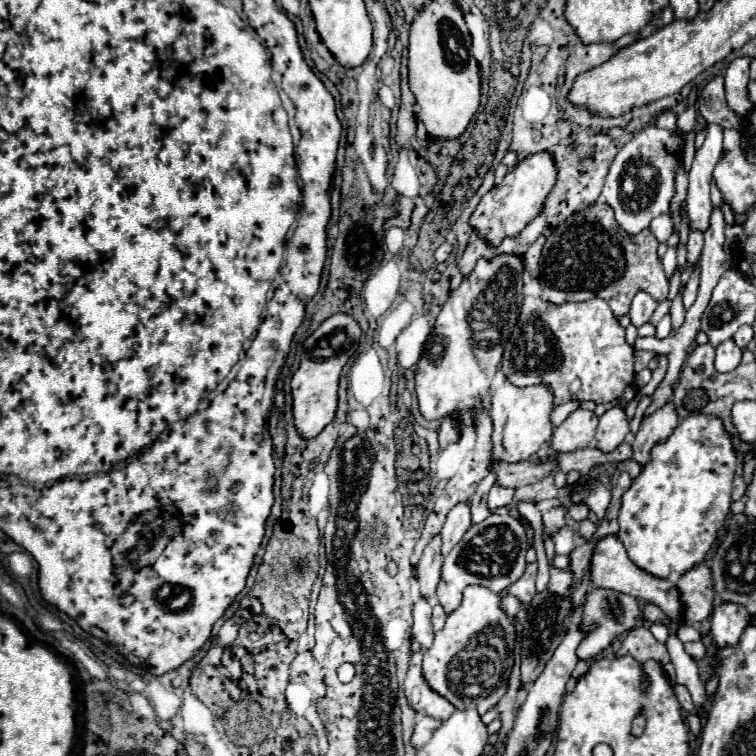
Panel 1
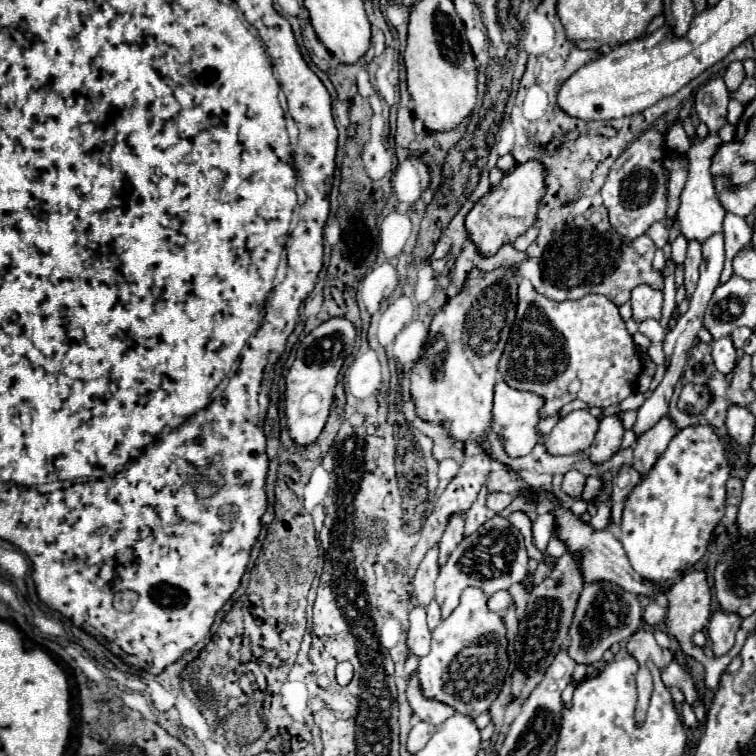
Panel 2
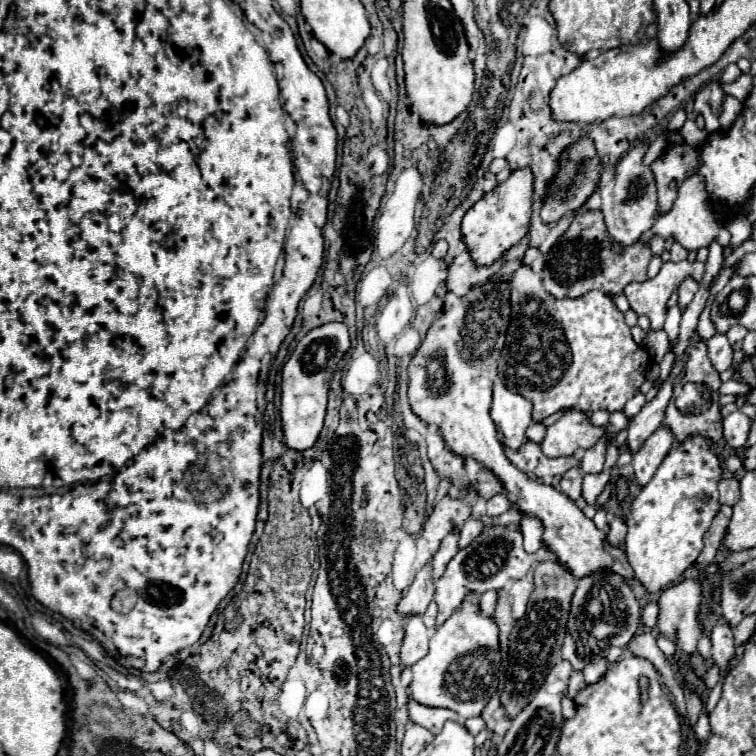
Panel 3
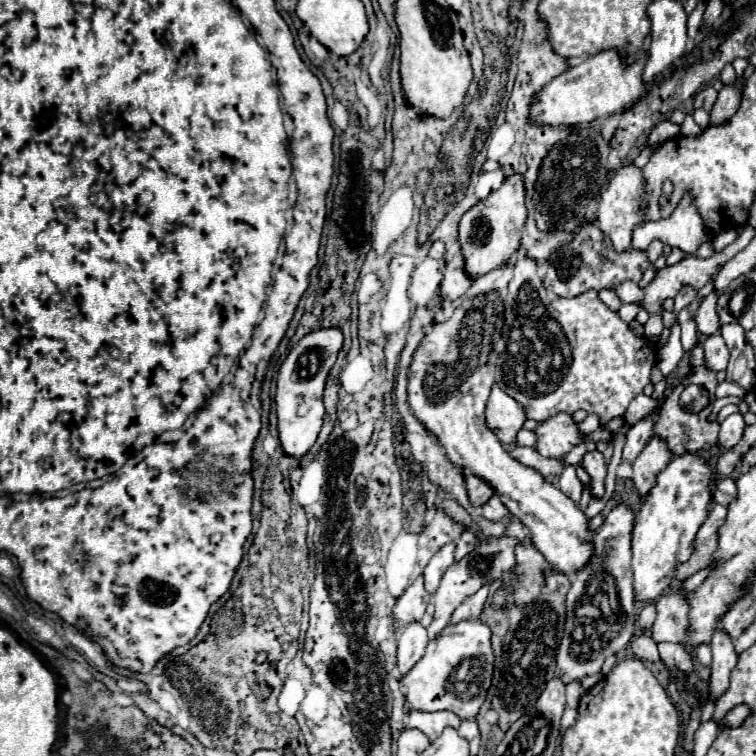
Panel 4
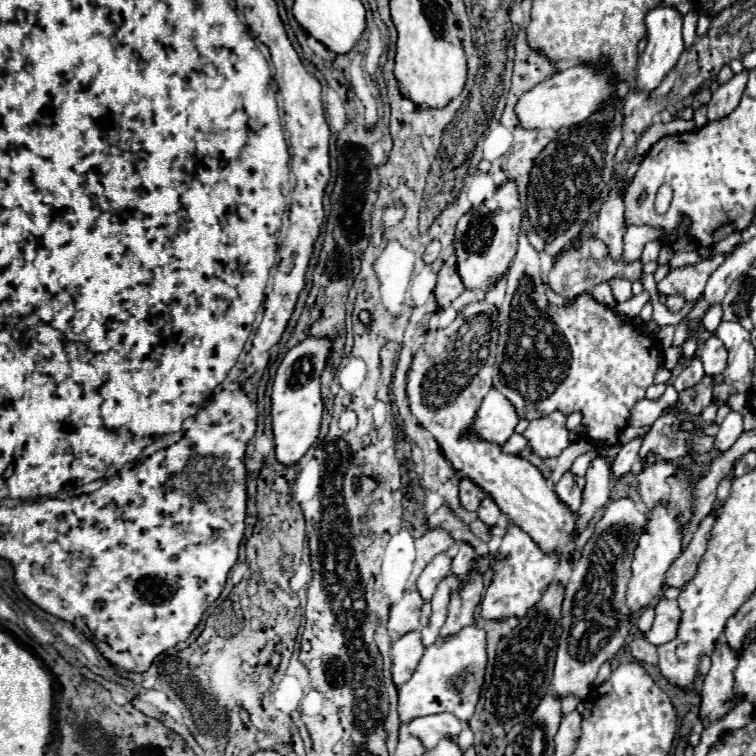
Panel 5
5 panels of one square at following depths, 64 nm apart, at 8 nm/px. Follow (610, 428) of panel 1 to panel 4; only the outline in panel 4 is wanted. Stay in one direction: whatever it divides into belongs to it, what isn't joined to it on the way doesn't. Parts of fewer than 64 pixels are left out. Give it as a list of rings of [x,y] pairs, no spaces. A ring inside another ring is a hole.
[[[588,452],[582,458],[584,470],[590,474],[590,484],[588,490],[594,498],[602,498],[604,494],[604,484],[606,484],[606,460],[600,452]]]

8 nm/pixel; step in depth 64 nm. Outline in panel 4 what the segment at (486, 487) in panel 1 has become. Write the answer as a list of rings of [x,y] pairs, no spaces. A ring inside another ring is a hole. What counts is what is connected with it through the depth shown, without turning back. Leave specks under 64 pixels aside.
[[[464,530],[462,532],[462,538],[460,538],[460,542],[458,542],[458,546],[456,546],[456,562],[460,562],[466,554],[470,554],[472,550],[476,548],[476,538],[474,538],[474,534],[472,532],[468,532],[468,530]]]

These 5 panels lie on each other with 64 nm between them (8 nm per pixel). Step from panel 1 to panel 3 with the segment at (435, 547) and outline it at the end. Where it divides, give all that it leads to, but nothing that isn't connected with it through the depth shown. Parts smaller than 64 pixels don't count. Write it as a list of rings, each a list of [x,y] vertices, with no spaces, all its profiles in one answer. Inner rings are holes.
[[[428,564],[416,574],[412,586],[402,594],[398,612],[402,616],[424,614],[428,604],[432,602],[432,596],[434,596],[434,582],[432,582],[432,572],[430,572],[430,564]]]

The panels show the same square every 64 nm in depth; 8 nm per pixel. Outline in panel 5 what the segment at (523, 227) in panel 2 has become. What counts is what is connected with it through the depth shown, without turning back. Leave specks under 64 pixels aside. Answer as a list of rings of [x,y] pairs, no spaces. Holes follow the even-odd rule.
[[[514,180],[500,186],[490,200],[482,202],[478,208],[466,212],[460,218],[454,236],[454,250],[458,258],[458,276],[464,282],[466,290],[486,292],[488,288],[494,288],[494,284],[504,276],[516,256],[516,236],[520,232],[520,220],[522,208],[518,202],[518,190]]]

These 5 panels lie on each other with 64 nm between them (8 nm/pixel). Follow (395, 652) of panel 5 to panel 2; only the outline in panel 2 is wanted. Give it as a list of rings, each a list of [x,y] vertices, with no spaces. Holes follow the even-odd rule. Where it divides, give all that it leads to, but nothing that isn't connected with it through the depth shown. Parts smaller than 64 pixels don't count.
[[[412,608],[406,648],[410,656],[426,656],[430,652],[430,630],[426,626],[426,608]]]

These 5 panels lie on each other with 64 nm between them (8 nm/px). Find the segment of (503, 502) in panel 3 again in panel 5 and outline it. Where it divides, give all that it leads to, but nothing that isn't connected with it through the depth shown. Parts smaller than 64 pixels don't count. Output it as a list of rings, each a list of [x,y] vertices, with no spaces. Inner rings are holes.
[[[484,498],[476,512],[478,512],[478,518],[488,526],[494,526],[498,522],[498,516],[500,516],[500,508],[496,506],[496,502],[492,498]]]

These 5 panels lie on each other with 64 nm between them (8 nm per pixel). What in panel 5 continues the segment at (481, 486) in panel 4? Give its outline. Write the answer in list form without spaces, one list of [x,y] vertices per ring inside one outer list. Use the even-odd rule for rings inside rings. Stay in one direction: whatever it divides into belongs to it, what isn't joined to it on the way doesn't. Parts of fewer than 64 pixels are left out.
[[[468,478],[460,480],[460,504],[466,510],[476,510],[484,496],[486,496],[486,492],[480,486],[476,486],[472,480],[468,480]]]

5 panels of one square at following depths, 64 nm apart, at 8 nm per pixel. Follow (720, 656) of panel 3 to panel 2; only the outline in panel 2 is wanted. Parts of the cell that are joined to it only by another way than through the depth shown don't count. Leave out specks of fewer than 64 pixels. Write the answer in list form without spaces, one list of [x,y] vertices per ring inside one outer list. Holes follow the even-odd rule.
[[[726,612],[712,614],[708,634],[710,634],[710,640],[712,640],[714,656],[722,656],[734,646],[734,636],[736,636],[740,622],[742,622],[740,616],[728,616]]]

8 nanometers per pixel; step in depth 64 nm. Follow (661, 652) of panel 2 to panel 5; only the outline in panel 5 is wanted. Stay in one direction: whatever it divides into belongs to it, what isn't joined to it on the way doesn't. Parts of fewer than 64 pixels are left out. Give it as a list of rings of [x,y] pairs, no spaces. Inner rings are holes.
[[[642,636],[634,638],[630,642],[630,654],[634,656],[634,660],[644,662],[644,664],[658,664],[658,654],[656,654],[656,646],[648,644]]]

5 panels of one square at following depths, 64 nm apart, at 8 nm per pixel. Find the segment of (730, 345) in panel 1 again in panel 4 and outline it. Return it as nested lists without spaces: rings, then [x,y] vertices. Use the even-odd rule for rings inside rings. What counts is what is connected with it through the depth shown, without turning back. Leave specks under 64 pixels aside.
[[[720,334],[708,336],[702,348],[704,348],[704,364],[706,364],[706,368],[710,368],[714,372],[726,370],[726,366],[728,366],[728,348],[726,348],[724,338]]]

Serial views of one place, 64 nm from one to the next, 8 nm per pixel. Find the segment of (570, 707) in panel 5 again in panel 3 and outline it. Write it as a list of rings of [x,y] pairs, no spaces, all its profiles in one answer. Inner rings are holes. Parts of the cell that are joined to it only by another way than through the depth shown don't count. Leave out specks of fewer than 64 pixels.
[[[573,671],[567,688],[568,696],[573,700],[579,690],[586,686],[582,672]]]

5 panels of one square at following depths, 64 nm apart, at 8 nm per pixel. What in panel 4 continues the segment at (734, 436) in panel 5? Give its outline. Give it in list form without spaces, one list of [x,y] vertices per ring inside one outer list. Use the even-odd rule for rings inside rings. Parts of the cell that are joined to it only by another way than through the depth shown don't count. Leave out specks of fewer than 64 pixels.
[[[730,414],[722,424],[720,424],[720,434],[718,434],[718,444],[722,446],[722,448],[732,448],[732,446],[736,446],[738,444],[738,440],[740,440],[740,436],[744,434],[744,428],[746,428],[746,424],[744,424],[744,418],[742,418],[742,414]]]

